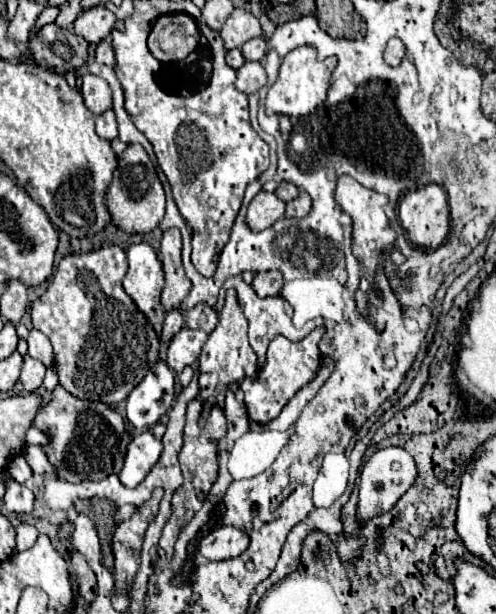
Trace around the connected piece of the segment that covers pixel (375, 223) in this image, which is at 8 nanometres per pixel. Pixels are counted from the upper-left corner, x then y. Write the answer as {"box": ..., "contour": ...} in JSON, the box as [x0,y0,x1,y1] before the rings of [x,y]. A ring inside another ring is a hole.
{"box":[335,176,407,316],"contour":[[[343,176],[337,182],[335,198],[337,198],[339,206],[353,218],[353,252],[359,258],[359,262],[365,270],[365,280],[367,280],[367,284],[361,284],[361,288],[357,290],[355,298],[357,298],[357,310],[363,316],[369,316],[369,304],[379,302],[383,298],[383,292],[381,292],[379,280],[377,280],[377,272],[383,270],[385,262],[391,262],[395,268],[399,268],[407,260],[407,256],[395,248],[397,232],[393,230],[393,226],[385,214],[385,206],[389,202],[387,196],[361,186],[357,180],[353,180],[349,176]],[[383,254],[385,254],[385,258],[383,258]]]}

